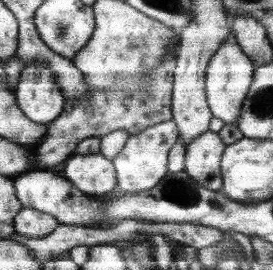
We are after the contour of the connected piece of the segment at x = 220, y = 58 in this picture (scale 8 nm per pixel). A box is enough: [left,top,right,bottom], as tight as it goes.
[206,40,255,124]

